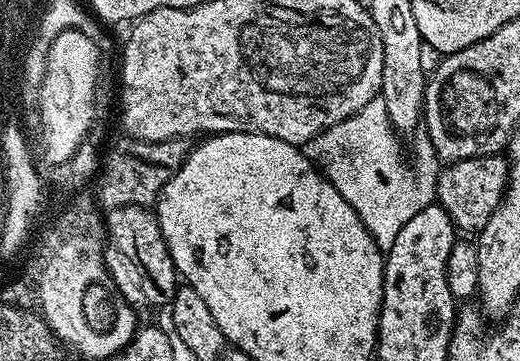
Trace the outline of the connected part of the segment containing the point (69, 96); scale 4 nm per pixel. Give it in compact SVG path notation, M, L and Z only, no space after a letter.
M83 29L61 31L48 52L36 114L39 114L42 126L44 160L52 166L69 162L75 150L87 139L87 133L94 124L100 50L88 35Z

